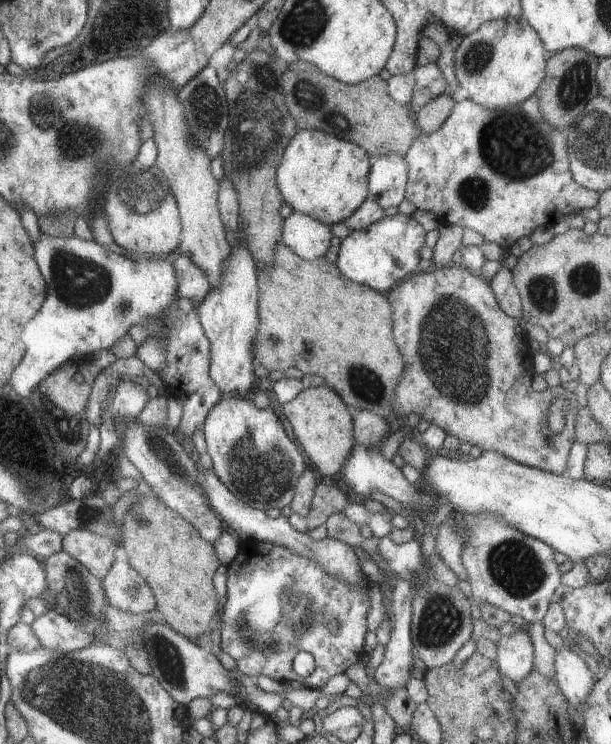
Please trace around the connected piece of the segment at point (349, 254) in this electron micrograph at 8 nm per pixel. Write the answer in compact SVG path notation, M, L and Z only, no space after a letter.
M397 213L384 216L378 222L352 231L342 239L335 263L340 272L352 282L364 284L387 294L396 283L403 281L418 270L420 248L425 246L426 230L412 216Z

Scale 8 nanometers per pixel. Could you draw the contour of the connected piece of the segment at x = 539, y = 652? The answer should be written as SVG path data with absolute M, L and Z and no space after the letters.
M536 620L529 625L528 631L530 633L532 644L535 650L535 657L533 660L535 670L548 678L548 680L553 680L555 678L555 656L557 649L552 647L544 637L545 625L543 621Z

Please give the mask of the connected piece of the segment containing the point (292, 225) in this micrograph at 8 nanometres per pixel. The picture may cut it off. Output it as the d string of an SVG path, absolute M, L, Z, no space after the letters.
M298 211L284 219L282 244L292 249L300 258L314 260L330 250L333 228Z

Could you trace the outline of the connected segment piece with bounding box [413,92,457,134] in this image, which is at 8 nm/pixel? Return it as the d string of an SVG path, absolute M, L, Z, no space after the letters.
M444 92L433 98L428 104L420 107L420 110L413 114L420 133L432 134L432 132L440 129L457 102L453 96L454 94Z

